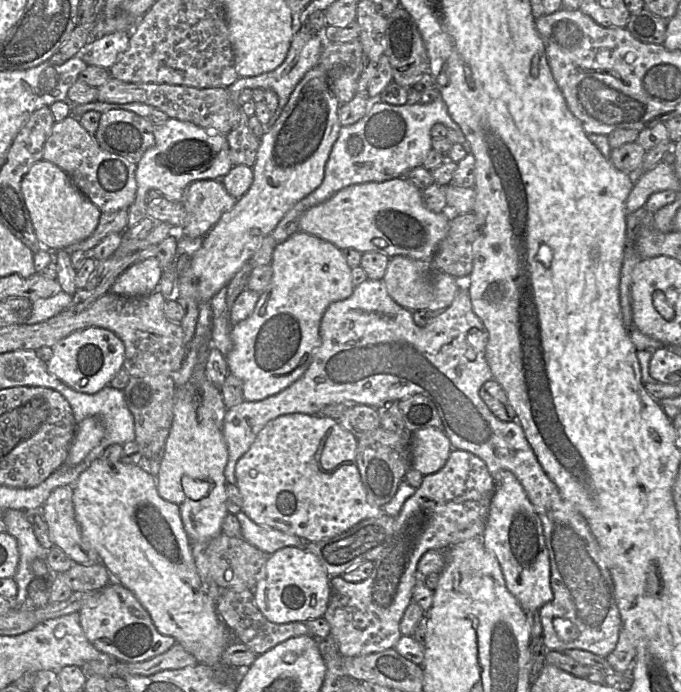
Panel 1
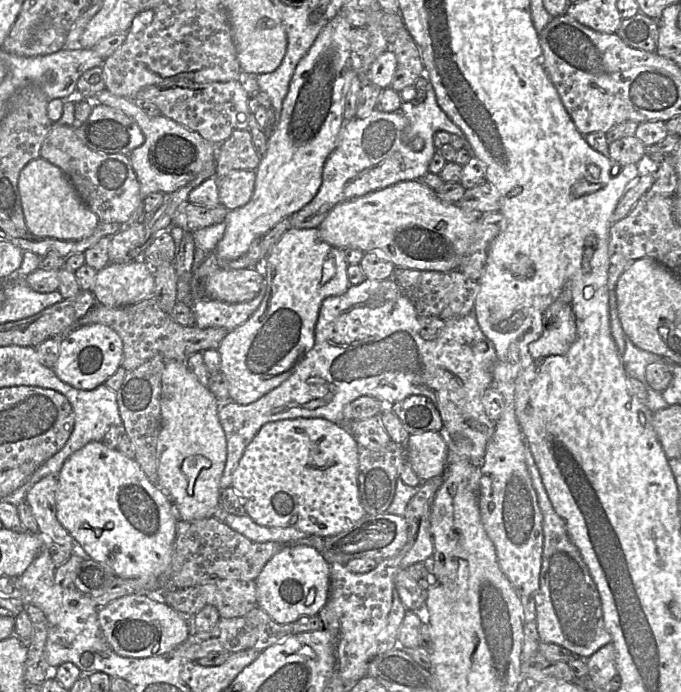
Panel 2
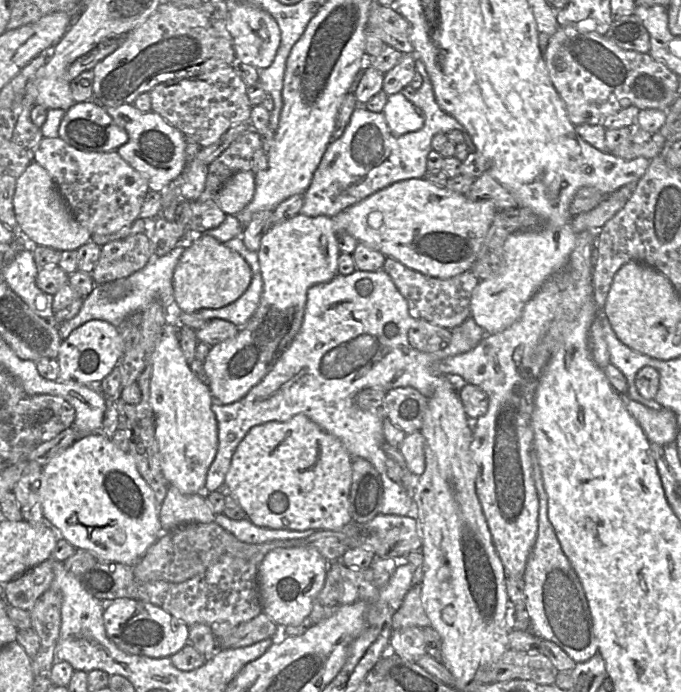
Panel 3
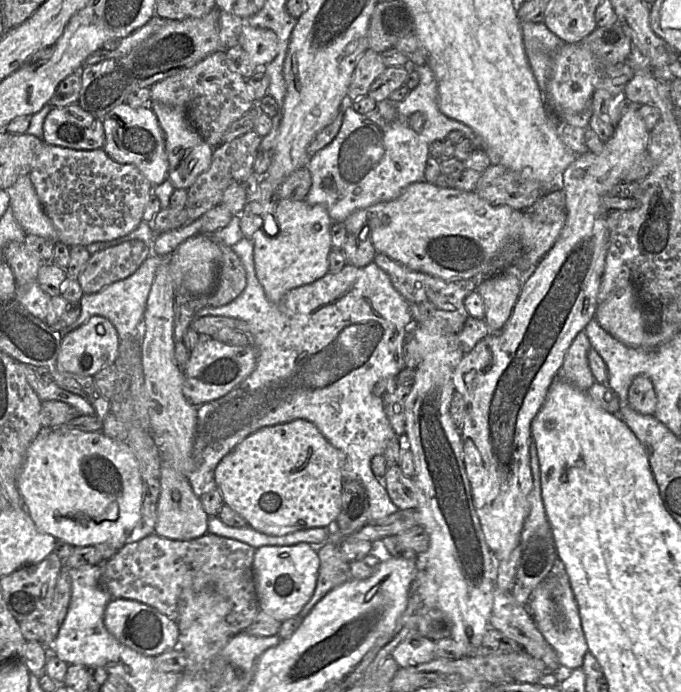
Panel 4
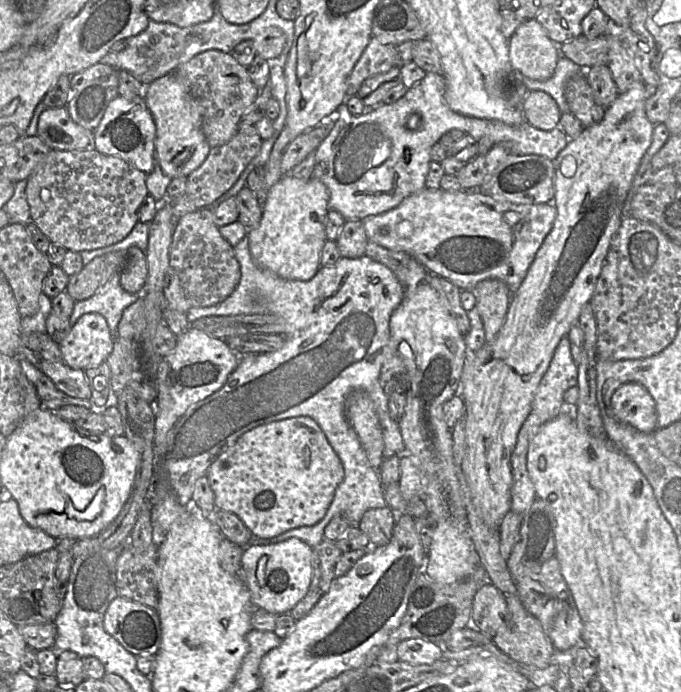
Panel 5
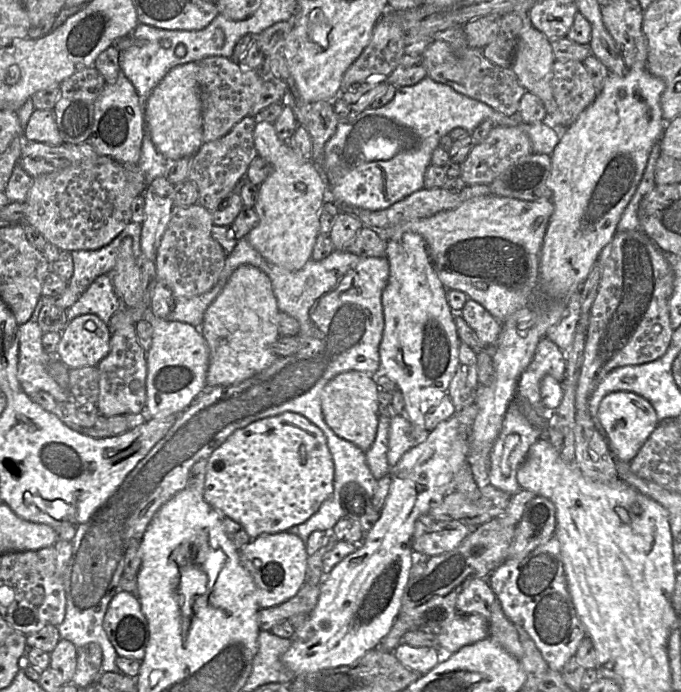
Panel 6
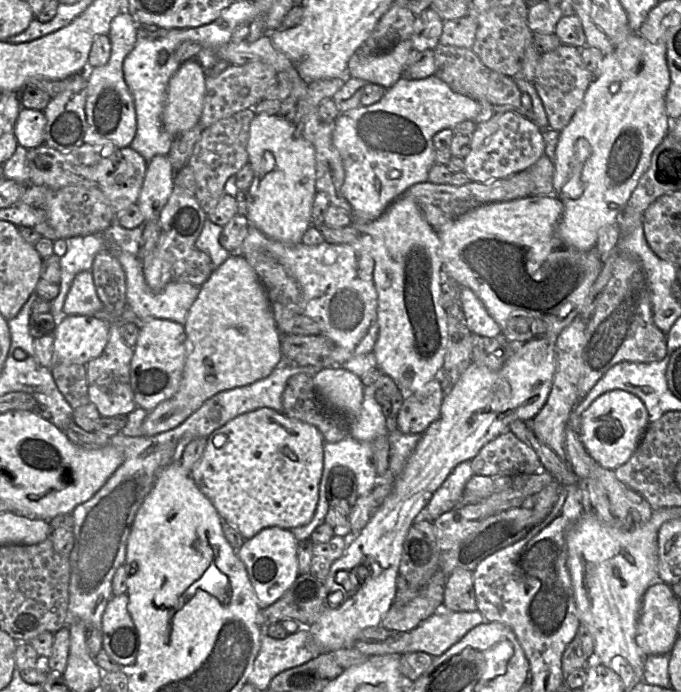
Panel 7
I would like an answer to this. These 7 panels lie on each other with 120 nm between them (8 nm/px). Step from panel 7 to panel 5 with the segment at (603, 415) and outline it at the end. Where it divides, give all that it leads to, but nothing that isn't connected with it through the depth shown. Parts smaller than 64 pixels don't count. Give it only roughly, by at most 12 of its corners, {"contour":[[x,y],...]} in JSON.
{"contour":[[638,383],[611,398],[619,421],[640,432],[657,429],[655,401]]}

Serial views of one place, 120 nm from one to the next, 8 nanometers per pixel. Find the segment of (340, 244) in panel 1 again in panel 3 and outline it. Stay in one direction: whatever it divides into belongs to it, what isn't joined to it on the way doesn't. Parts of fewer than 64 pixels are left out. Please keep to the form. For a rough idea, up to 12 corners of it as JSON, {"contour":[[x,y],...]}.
{"contour":[[423,177],[336,214],[424,275],[470,271],[497,211]]}

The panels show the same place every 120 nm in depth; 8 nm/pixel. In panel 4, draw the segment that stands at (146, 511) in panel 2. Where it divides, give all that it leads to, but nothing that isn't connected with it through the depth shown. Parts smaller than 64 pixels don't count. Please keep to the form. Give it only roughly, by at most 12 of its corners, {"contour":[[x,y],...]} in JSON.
{"contour":[[42,427],[17,485],[37,528],[121,549],[143,486],[127,442]]}

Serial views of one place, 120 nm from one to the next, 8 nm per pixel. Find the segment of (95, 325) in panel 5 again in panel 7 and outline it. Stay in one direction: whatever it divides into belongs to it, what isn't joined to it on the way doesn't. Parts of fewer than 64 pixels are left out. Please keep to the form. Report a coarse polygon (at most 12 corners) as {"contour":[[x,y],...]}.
{"contour":[[59,317],[54,351],[87,364],[103,352],[108,322]]}

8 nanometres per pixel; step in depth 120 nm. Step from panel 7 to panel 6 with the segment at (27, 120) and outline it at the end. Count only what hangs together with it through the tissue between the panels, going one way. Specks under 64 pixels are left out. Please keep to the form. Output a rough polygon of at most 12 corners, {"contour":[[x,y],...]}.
{"contour":[[35,109],[28,141],[63,144],[53,110]]}

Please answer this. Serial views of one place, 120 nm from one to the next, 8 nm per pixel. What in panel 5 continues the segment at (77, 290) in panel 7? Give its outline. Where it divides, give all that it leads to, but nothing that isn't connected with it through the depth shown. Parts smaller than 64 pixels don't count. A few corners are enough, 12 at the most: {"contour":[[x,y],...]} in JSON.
{"contour":[[114,274],[90,298],[75,302],[72,327],[84,314],[105,318],[116,339],[123,311],[139,296]]}

